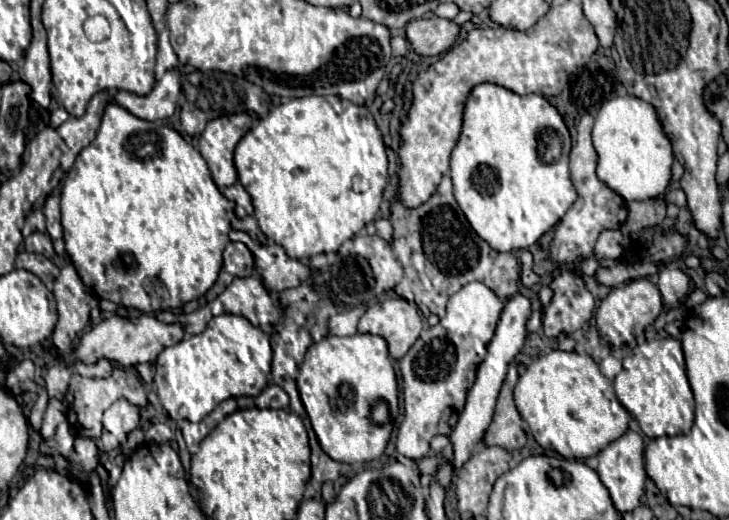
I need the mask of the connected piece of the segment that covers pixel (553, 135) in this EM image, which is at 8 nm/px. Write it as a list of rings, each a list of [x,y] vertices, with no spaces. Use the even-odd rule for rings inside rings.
[[[494,83],[476,85],[466,99],[462,133],[450,155],[454,197],[472,229],[496,251],[528,249],[534,245],[562,219],[576,199],[576,189],[568,171],[568,153],[570,133],[566,123],[556,107],[542,95],[516,95]]]

